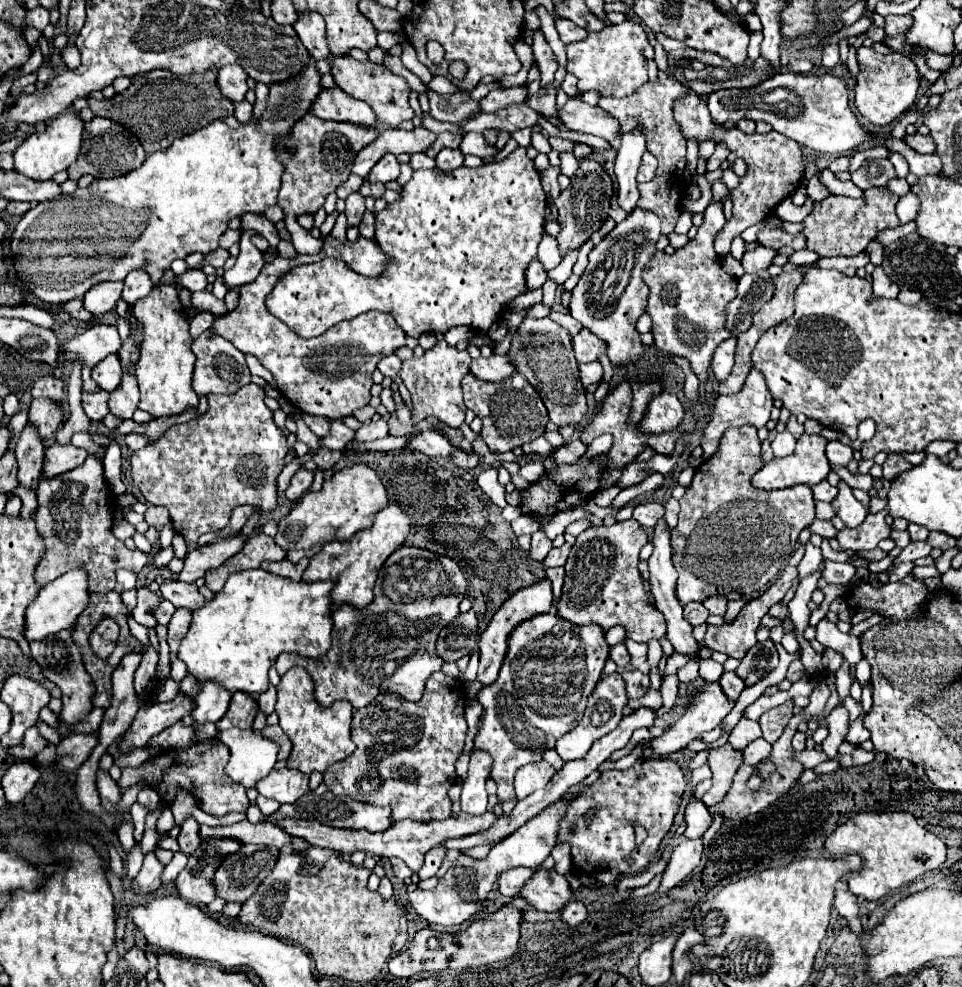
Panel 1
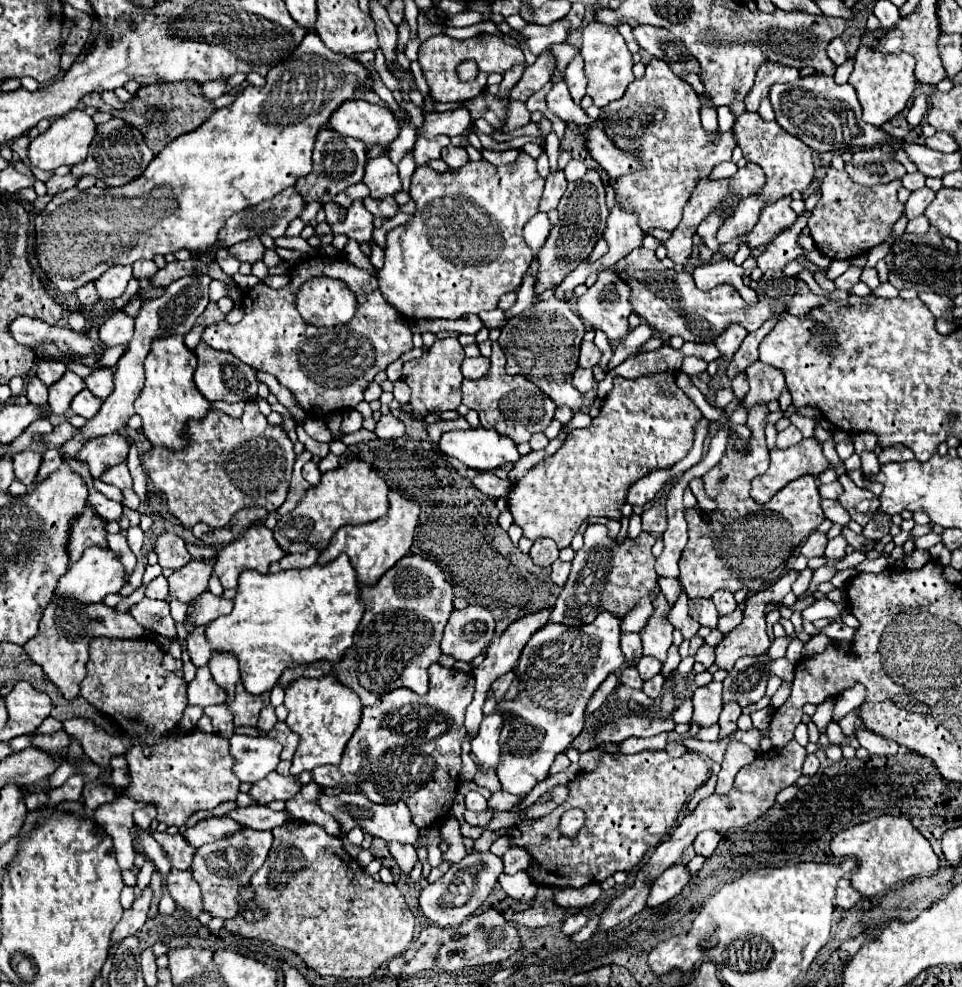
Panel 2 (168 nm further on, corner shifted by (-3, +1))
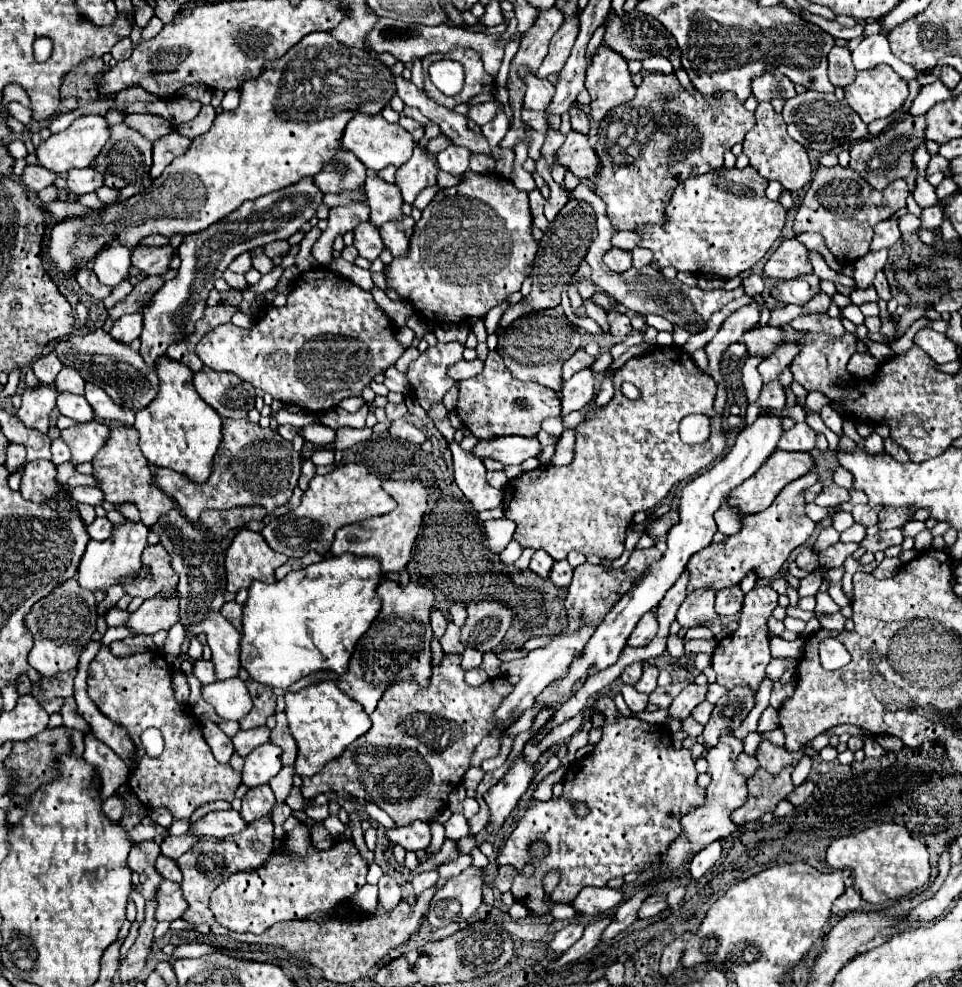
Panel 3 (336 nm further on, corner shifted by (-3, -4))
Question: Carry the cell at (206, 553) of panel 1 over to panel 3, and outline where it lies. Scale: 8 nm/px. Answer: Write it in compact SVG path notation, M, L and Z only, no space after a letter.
M173 588L169 594L153 596L141 604L127 620L127 626L139 634L155 634L157 630L169 630L179 622L179 592Z

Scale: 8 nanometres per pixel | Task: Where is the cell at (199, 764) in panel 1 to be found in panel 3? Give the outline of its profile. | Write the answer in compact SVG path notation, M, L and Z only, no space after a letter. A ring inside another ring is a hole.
M101 646L89 666L87 692L109 720L129 732L137 756L137 768L129 776L129 788L145 808L165 806L173 818L179 820L189 818L195 808L207 802L231 802L235 798L241 784L241 772L235 772L229 764L219 764L203 740L201 724L185 716L183 704L173 696L169 664L165 662L163 652L147 650L131 656L113 656L109 646ZM149 726L159 728L165 738L165 750L159 758L147 758L141 750L139 736Z

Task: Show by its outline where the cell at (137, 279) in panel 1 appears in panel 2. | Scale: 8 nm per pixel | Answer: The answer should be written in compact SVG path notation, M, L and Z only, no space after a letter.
M135 261L133 263L133 277L135 279L151 279L155 273L159 271L159 267L153 263L153 261Z

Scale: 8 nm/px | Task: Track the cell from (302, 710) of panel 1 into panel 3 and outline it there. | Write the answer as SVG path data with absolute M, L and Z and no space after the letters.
M327 680L327 682L307 686L297 694L291 692L285 694L285 702L287 702L285 714L287 714L289 730L299 748L295 774L299 774L301 778L313 776L327 762L337 760L353 740L357 740L359 736L363 736L363 732L371 728L371 720L363 712L363 708L359 708L355 700L351 700L345 692L341 692L335 682L337 680Z

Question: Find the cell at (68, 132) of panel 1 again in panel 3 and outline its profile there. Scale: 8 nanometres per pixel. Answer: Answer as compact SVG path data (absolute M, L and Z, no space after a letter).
M99 114L79 116L77 120L71 122L71 126L67 130L53 134L51 138L43 140L37 146L39 166L43 166L51 172L57 172L57 174L65 174L71 168L87 168L87 166L91 166L91 160L101 152L107 138L109 138L109 126L107 126L103 116L99 116Z

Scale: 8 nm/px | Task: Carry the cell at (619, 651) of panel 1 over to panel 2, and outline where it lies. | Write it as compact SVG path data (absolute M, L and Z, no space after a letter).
M623 633L621 635L621 649L623 649L629 663L641 659L643 657L643 647L641 647L639 633Z

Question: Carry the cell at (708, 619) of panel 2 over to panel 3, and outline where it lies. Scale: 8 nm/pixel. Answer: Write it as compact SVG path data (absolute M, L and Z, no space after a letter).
M699 590L685 598L681 608L677 610L677 622L681 628L697 628L705 626L713 634L719 634L723 630L723 618L715 612L715 594L711 590Z

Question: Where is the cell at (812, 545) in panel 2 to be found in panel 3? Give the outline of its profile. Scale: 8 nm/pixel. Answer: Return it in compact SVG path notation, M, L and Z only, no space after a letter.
M825 528L825 530L821 530L819 532L819 536L817 536L817 542L813 544L813 552L823 552L823 550L827 550L829 546L833 546L835 542L839 542L839 534L833 530L833 528Z

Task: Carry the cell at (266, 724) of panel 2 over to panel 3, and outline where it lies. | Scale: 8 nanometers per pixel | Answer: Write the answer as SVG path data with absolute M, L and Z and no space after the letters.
M261 726L261 728L255 728L255 730L241 730L235 738L233 738L233 744L235 744L235 750L241 754L241 756L247 756L253 748L257 748L259 744L263 742L269 742L269 728L267 726Z

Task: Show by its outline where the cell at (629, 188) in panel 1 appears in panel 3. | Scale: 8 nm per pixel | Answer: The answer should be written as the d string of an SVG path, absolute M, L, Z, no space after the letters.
M611 246L611 250L607 250L607 254L603 256L603 262L615 272L625 272L627 268L631 268L631 252L619 246Z

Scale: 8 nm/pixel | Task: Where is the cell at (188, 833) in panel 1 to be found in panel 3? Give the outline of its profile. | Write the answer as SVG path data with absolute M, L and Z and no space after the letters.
M163 854L157 858L155 868L157 868L157 872L159 872L163 878L167 878L167 880L181 882L181 878L183 878L183 874L181 874L181 870L179 870L177 862L175 862L175 860L171 860L171 858L167 858L167 856L163 856Z

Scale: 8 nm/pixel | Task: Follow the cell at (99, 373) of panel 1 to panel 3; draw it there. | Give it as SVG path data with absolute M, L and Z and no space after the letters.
M85 384L85 400L89 402L89 406L93 408L97 418L133 426L135 412L131 408L123 408L117 402L113 402L111 396L107 396L107 392L103 388L99 388L95 384Z

